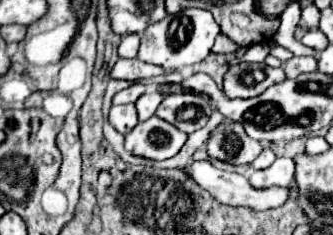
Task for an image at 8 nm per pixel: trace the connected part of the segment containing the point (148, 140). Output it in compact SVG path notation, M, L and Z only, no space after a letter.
M151 116L145 122L139 122L125 136L127 152L133 156L149 158L149 160L173 158L183 148L185 142L187 142L185 132L181 132L179 128L155 116Z

